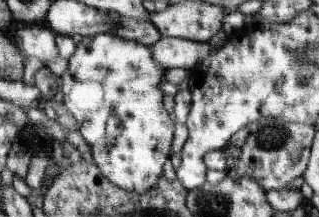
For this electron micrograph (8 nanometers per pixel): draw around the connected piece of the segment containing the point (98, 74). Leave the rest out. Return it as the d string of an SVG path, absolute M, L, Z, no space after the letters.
M103 33L83 36L83 40L76 45L76 50L69 59L69 68L60 76L61 91L63 91L65 107L79 123L79 128L81 128L80 133L90 145L94 163L101 170L101 173L105 174L110 181L113 181L114 184L118 185L121 189L145 193L158 183L161 178L161 173L163 173L163 163L165 163L167 157L169 157L169 149L171 149L171 141L173 141L173 121L171 121L169 113L163 109L164 94L159 91L159 83L164 80L162 75L166 70L168 70L166 67L163 67L152 58L150 46L143 45L138 41L129 41L128 39L117 37L116 35Z

